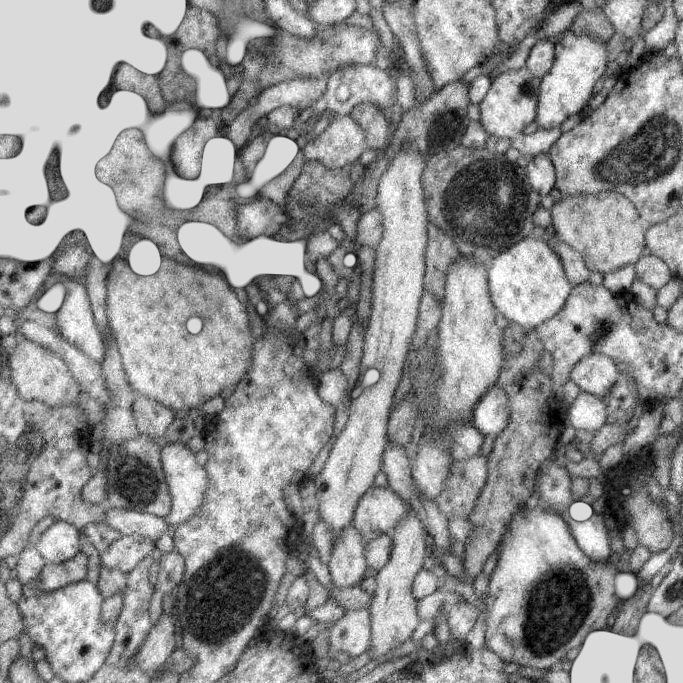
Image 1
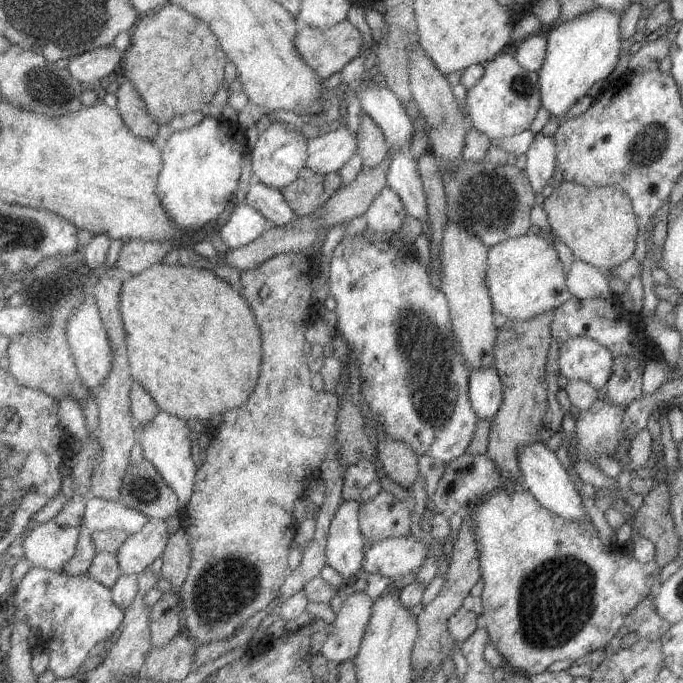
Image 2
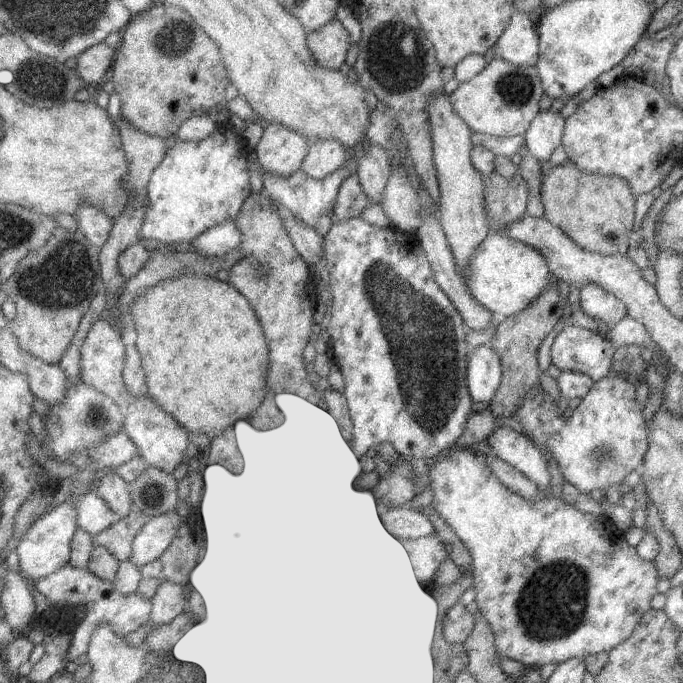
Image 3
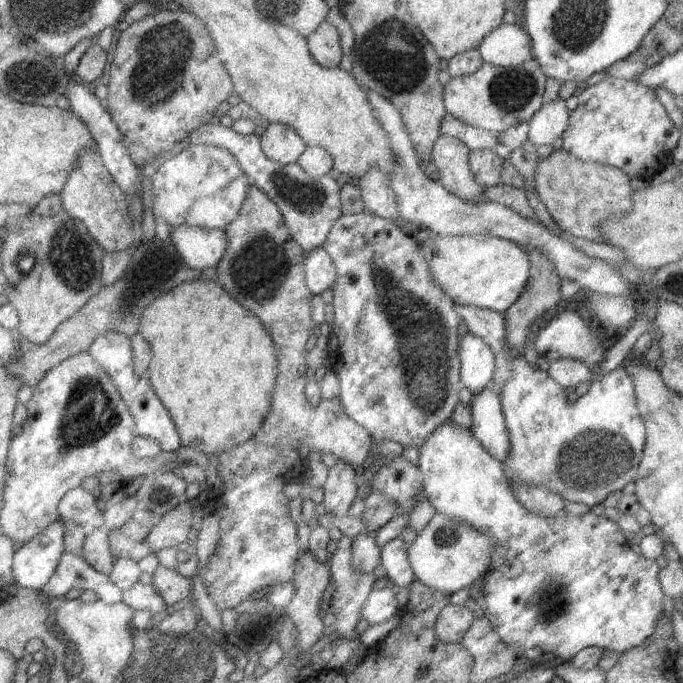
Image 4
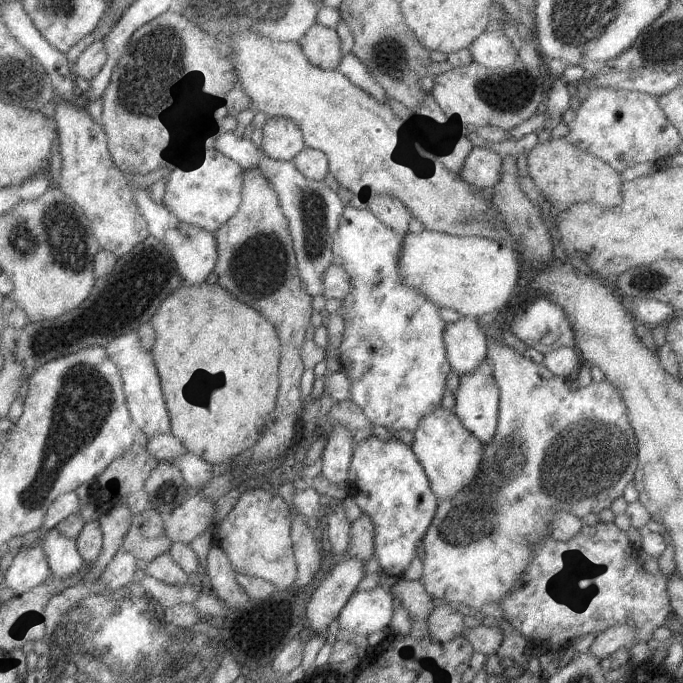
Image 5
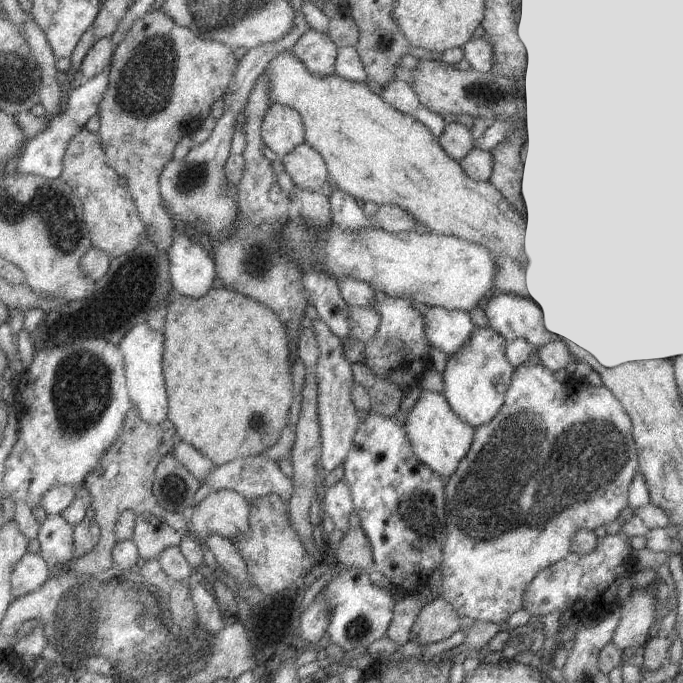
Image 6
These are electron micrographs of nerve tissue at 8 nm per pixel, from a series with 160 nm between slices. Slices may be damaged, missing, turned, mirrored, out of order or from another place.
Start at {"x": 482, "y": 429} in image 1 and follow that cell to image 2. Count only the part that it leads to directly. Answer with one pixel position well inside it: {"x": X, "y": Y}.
{"x": 485, "y": 388}

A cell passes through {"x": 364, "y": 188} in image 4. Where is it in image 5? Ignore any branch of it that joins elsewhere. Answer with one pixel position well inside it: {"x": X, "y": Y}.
{"x": 395, "y": 216}

